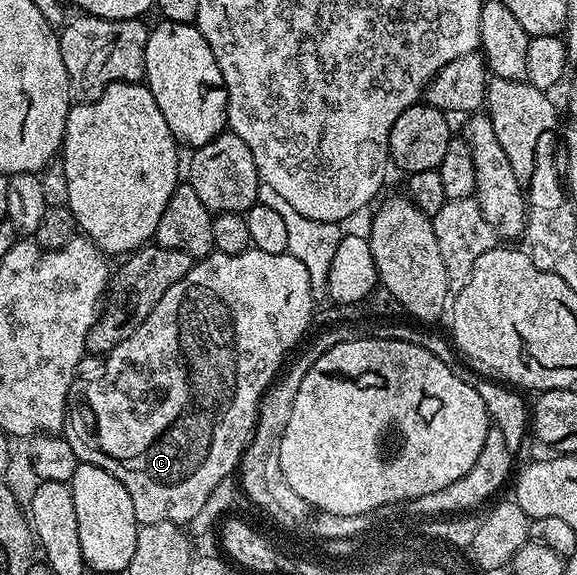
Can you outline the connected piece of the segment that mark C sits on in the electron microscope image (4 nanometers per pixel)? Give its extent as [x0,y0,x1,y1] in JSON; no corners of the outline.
[61,247,311,527]

